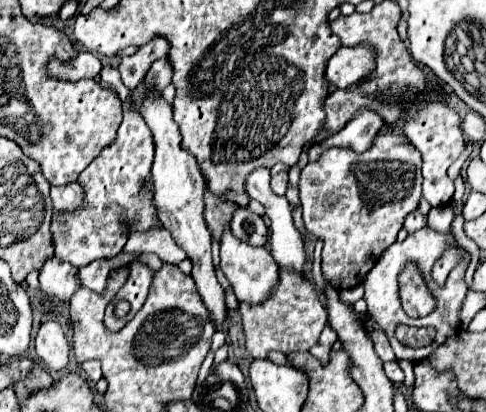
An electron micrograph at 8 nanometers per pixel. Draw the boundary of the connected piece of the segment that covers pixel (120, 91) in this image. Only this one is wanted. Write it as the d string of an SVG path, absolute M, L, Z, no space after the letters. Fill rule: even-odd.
M103 67L101 71L101 79L105 83L109 83L121 103L123 103L123 123L119 127L119 133L115 137L115 141L111 145L107 145L83 171L81 175L77 177L77 183L83 187L85 191L85 197L83 197L83 205L81 205L81 211L73 211L73 213L59 213L57 217L53 217L51 221L51 239L53 239L53 247L55 247L55 257L57 259L63 259L67 263L71 263L73 267L85 267L89 265L91 261L97 261L97 259L107 259L107 257L115 257L123 251L125 243L127 243L127 237L131 233L131 229L135 231L149 231L149 229L155 229L155 227L161 227L159 219L157 219L157 213L155 213L155 201L153 201L153 189L151 189L151 163L153 163L153 139L151 139L151 131L149 127L143 123L143 117L139 115L139 111L135 109L131 101L133 97L133 91L129 91L123 83L121 83L121 77L119 77L119 71L117 67ZM149 183L149 197L139 197L143 185Z

